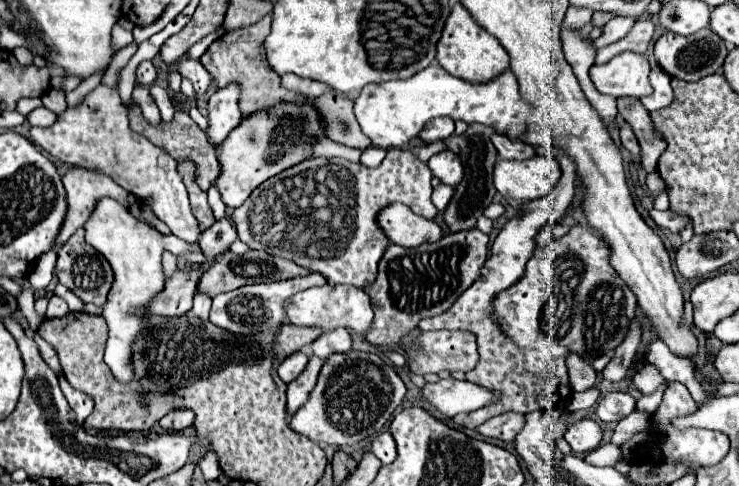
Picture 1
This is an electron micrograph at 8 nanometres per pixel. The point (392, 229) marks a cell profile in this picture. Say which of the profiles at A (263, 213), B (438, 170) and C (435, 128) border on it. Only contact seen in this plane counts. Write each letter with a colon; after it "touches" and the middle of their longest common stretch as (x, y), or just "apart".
A: touches (407, 207)
B: apart
C: apart

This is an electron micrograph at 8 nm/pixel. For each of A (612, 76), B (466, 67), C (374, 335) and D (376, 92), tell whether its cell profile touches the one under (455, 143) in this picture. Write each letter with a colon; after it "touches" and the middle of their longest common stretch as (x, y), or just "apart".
A: apart
B: apart
C: touches (463, 230)
D: touches (483, 125)

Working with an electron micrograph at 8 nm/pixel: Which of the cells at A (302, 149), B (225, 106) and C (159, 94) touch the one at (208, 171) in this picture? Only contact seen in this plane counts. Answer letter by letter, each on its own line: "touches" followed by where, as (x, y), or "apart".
A: touches (219, 165)
B: touches (207, 139)
C: touches (172, 119)

